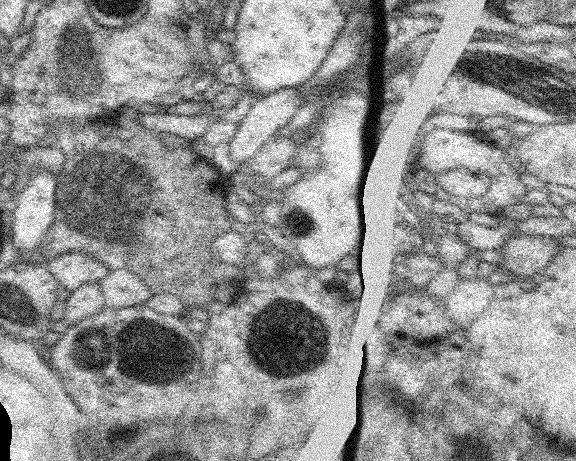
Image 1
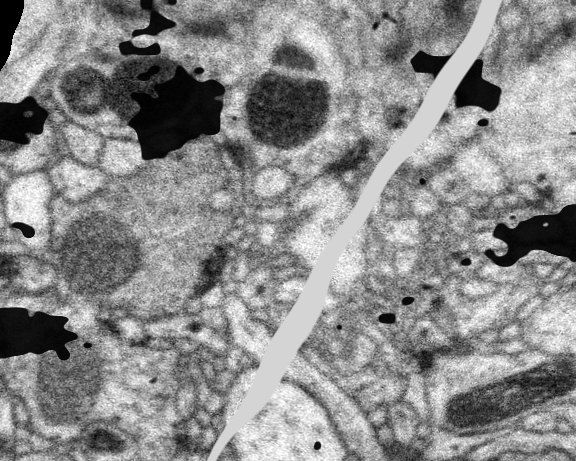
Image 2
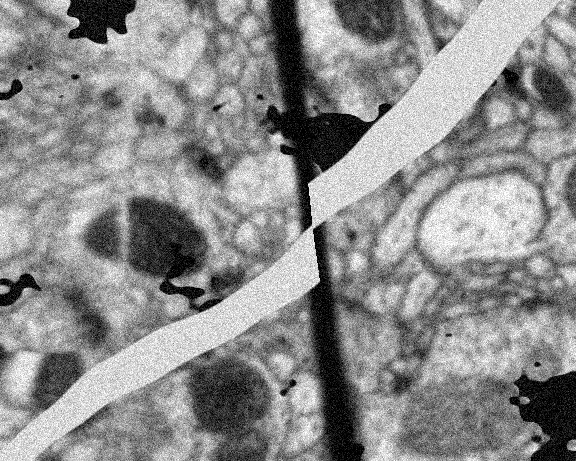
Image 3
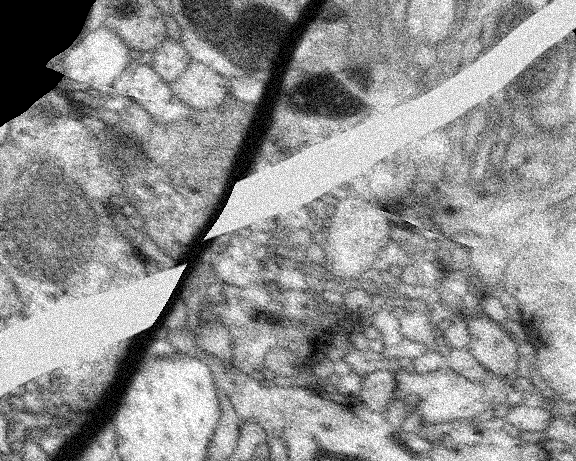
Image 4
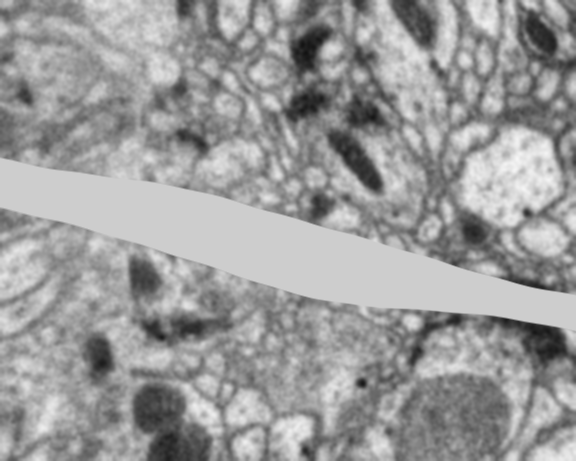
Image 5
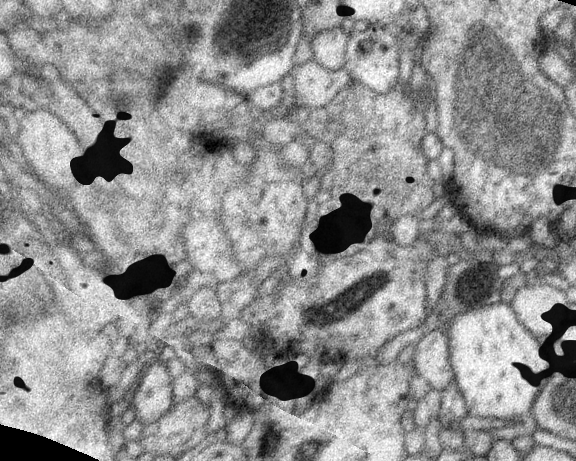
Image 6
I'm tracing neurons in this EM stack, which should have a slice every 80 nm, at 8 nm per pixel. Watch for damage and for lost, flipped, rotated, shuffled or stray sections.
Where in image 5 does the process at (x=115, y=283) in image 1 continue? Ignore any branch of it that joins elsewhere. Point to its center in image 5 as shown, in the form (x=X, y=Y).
(x=249, y=407)

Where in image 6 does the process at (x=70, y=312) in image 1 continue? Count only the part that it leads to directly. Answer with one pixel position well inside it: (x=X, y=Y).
(x=331, y=48)

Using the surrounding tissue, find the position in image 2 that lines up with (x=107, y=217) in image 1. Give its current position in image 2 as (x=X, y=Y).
(x=103, y=230)

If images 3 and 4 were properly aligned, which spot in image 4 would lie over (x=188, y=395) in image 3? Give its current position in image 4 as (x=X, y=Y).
(x=285, y=19)

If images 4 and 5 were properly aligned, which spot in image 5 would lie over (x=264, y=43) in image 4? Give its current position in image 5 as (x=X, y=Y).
(x=168, y=405)

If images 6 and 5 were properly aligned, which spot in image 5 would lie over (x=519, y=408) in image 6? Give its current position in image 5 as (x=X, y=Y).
(x=551, y=136)

